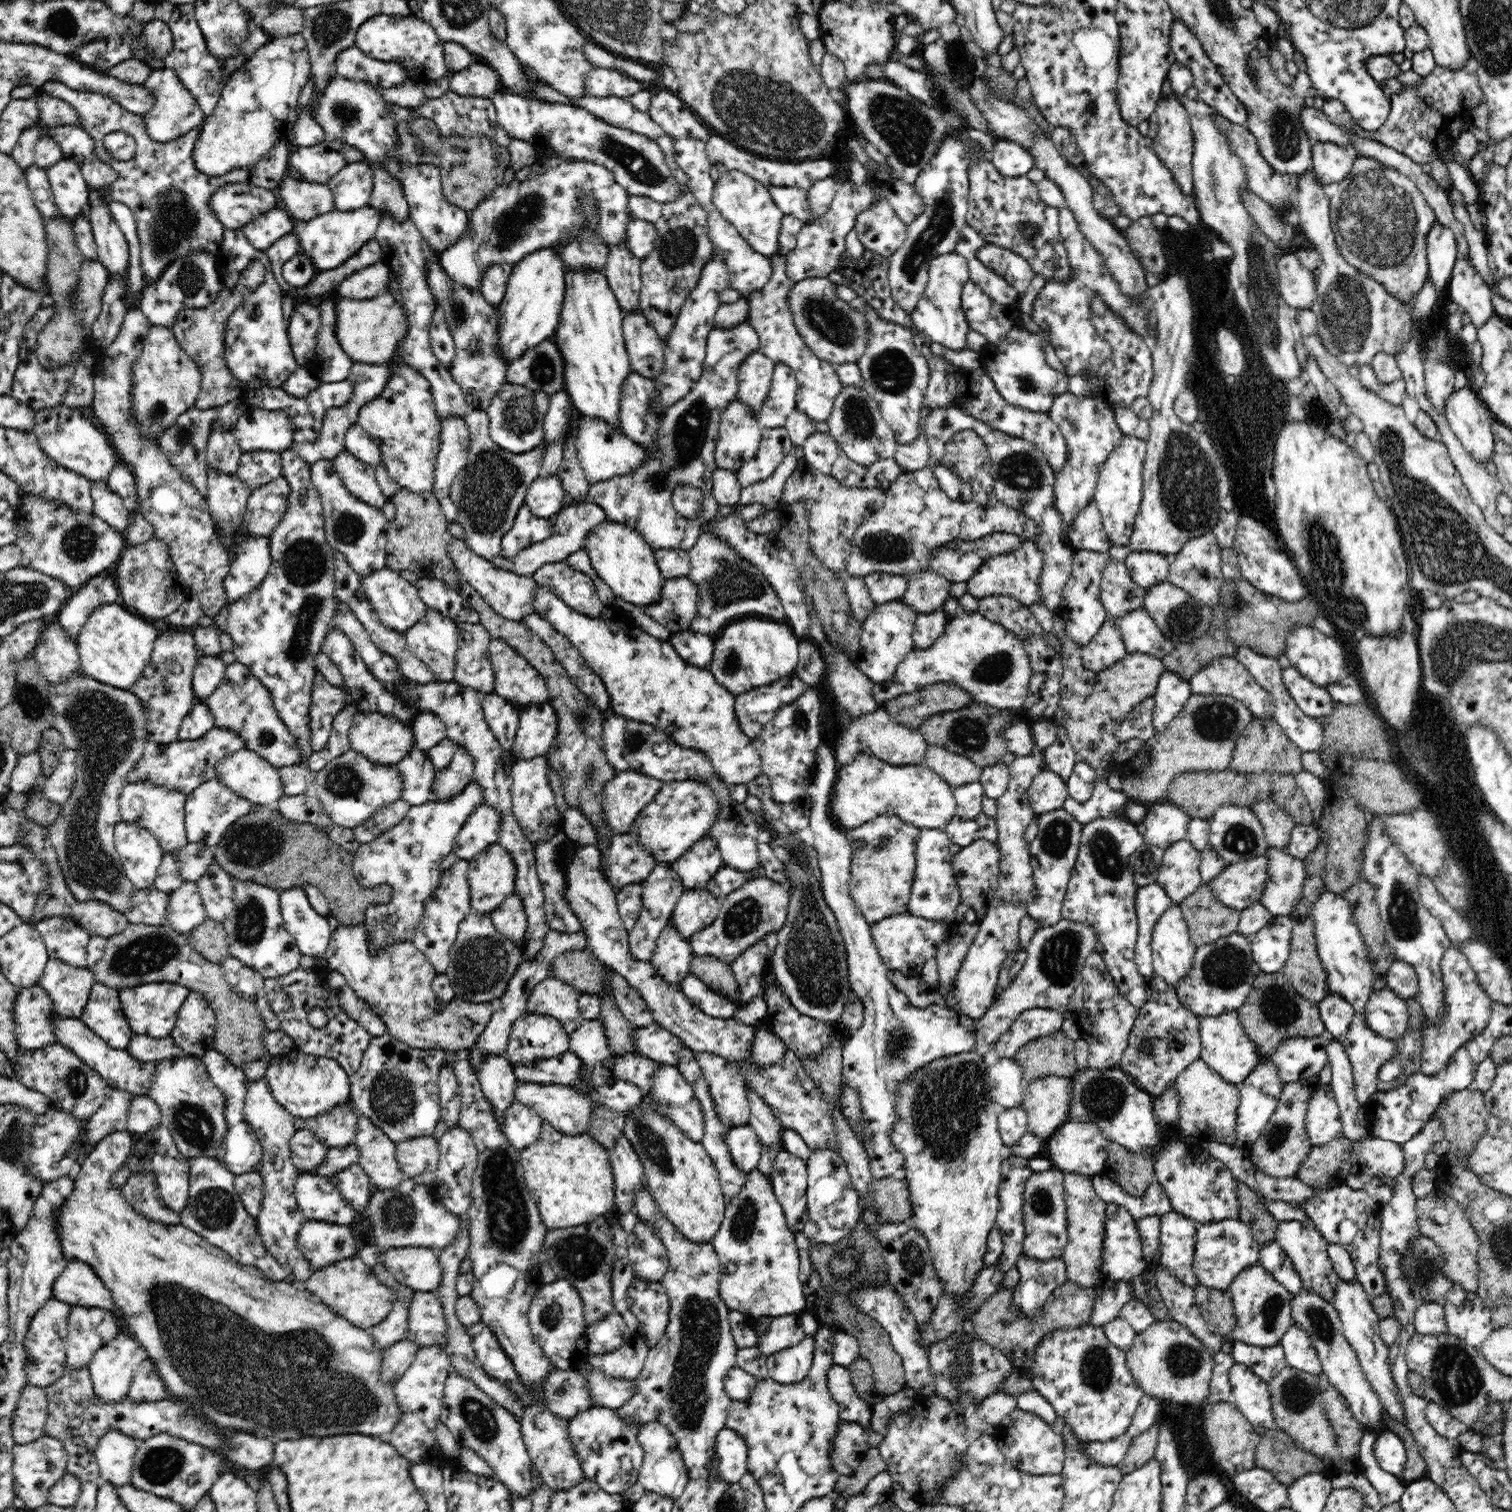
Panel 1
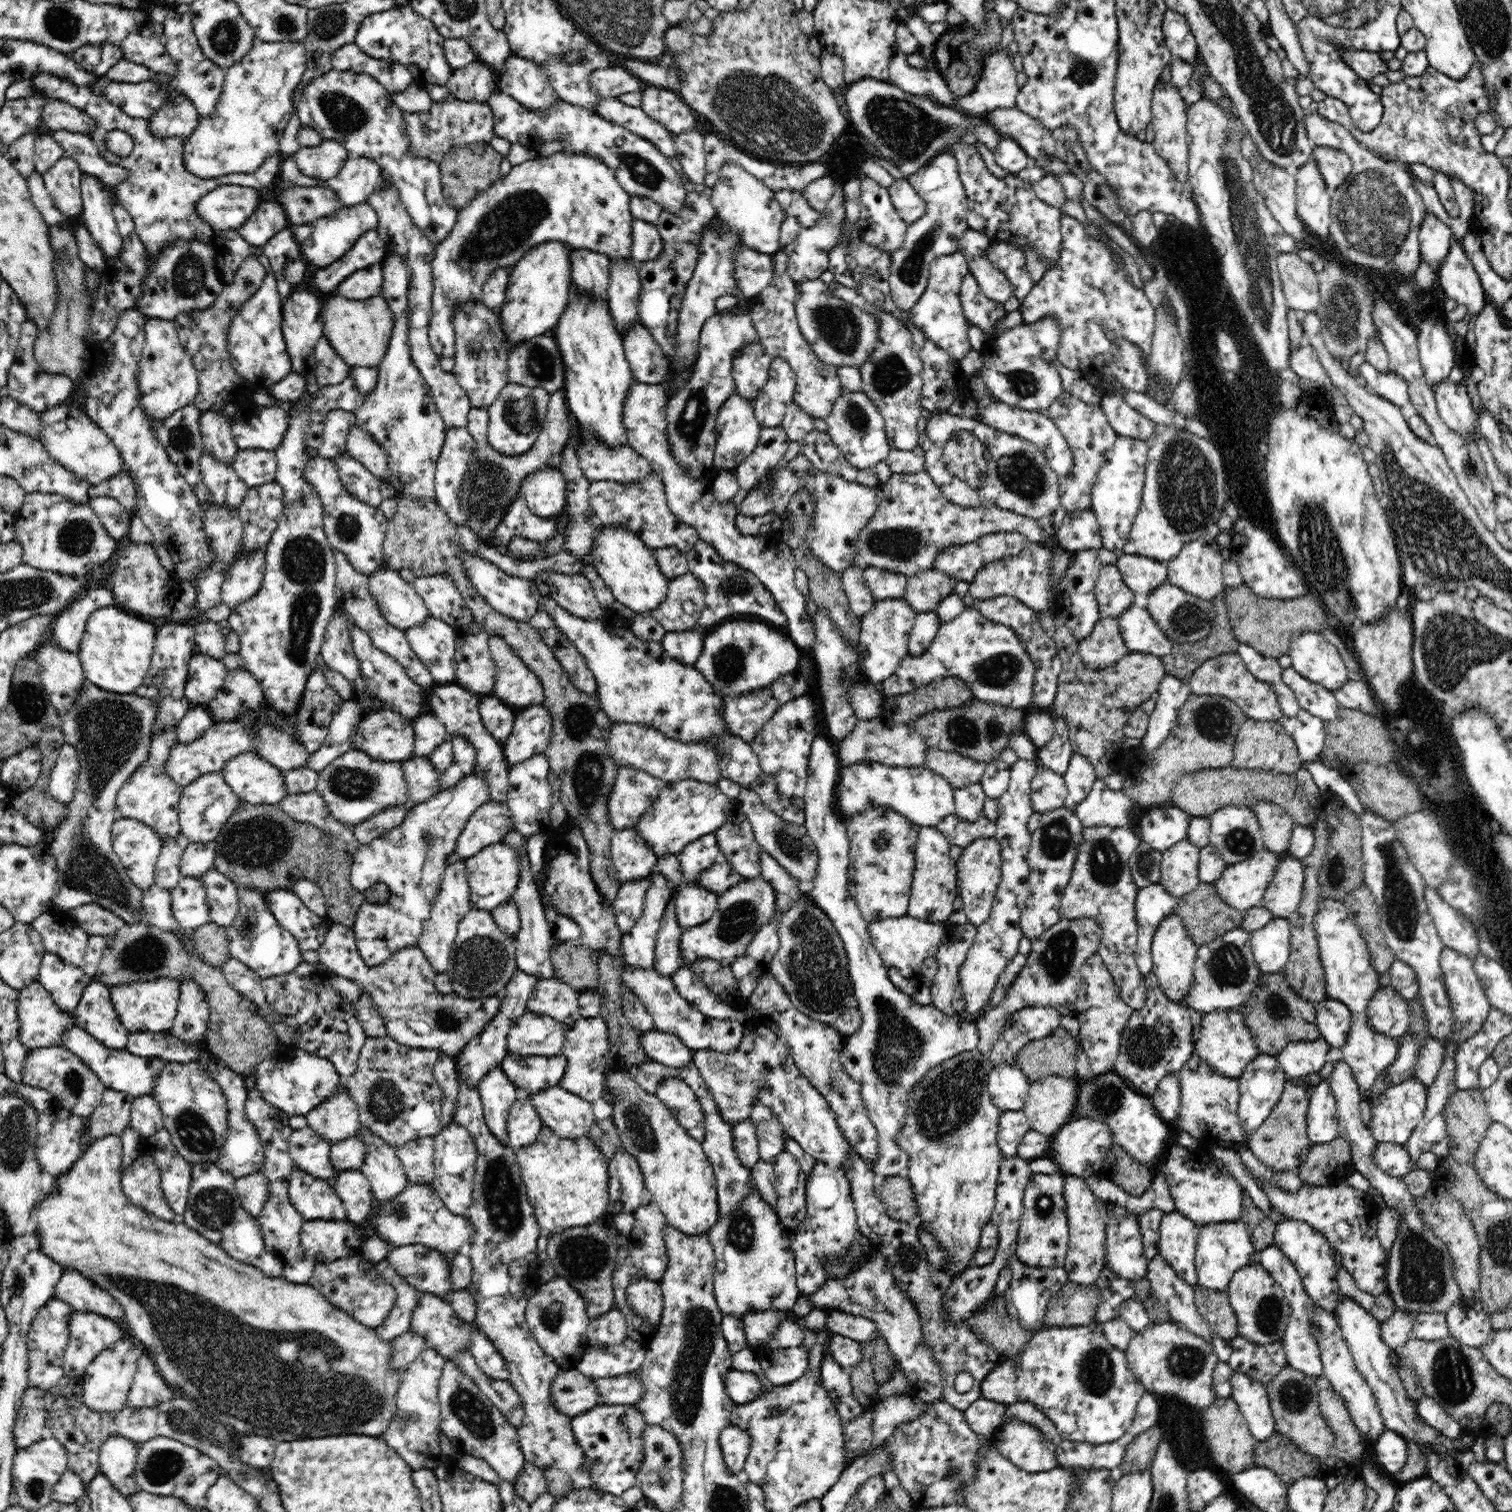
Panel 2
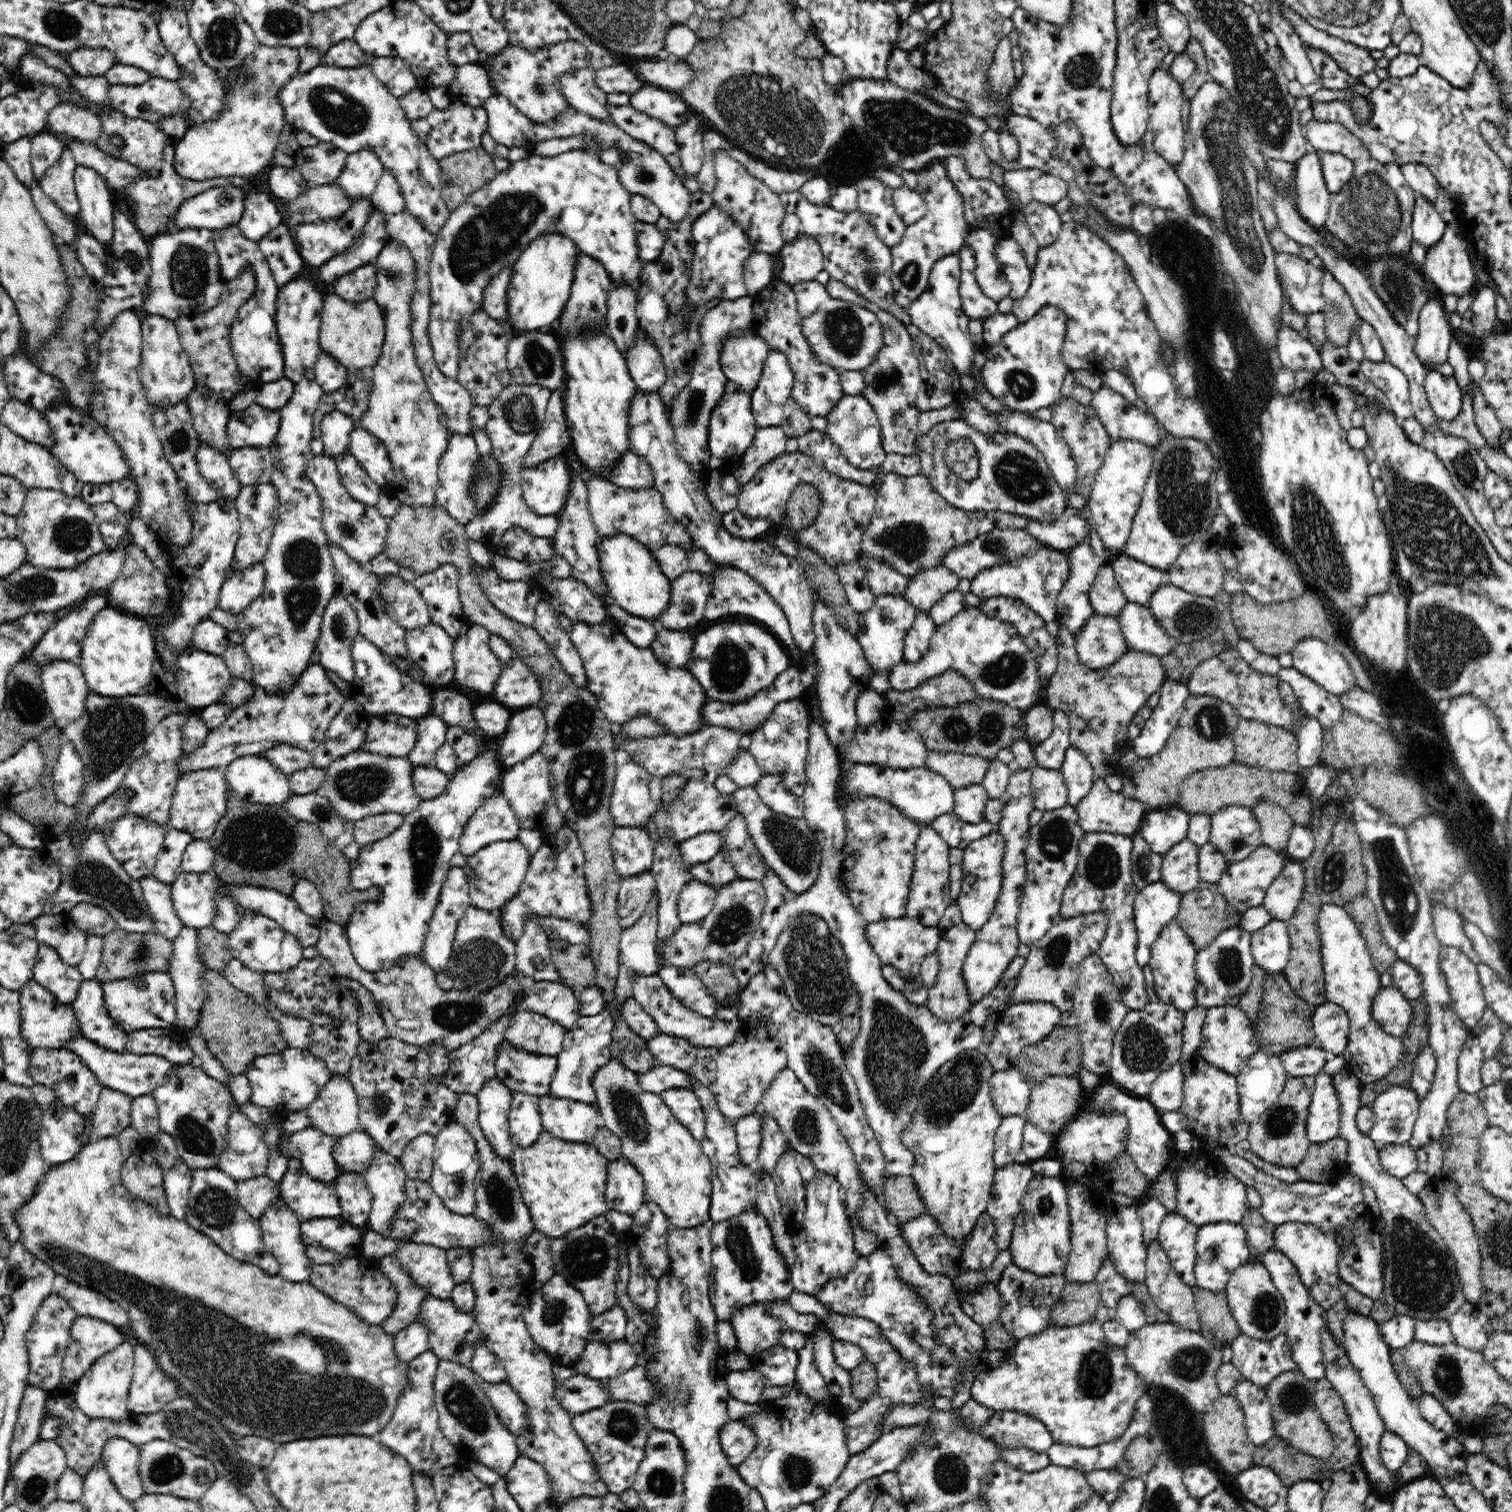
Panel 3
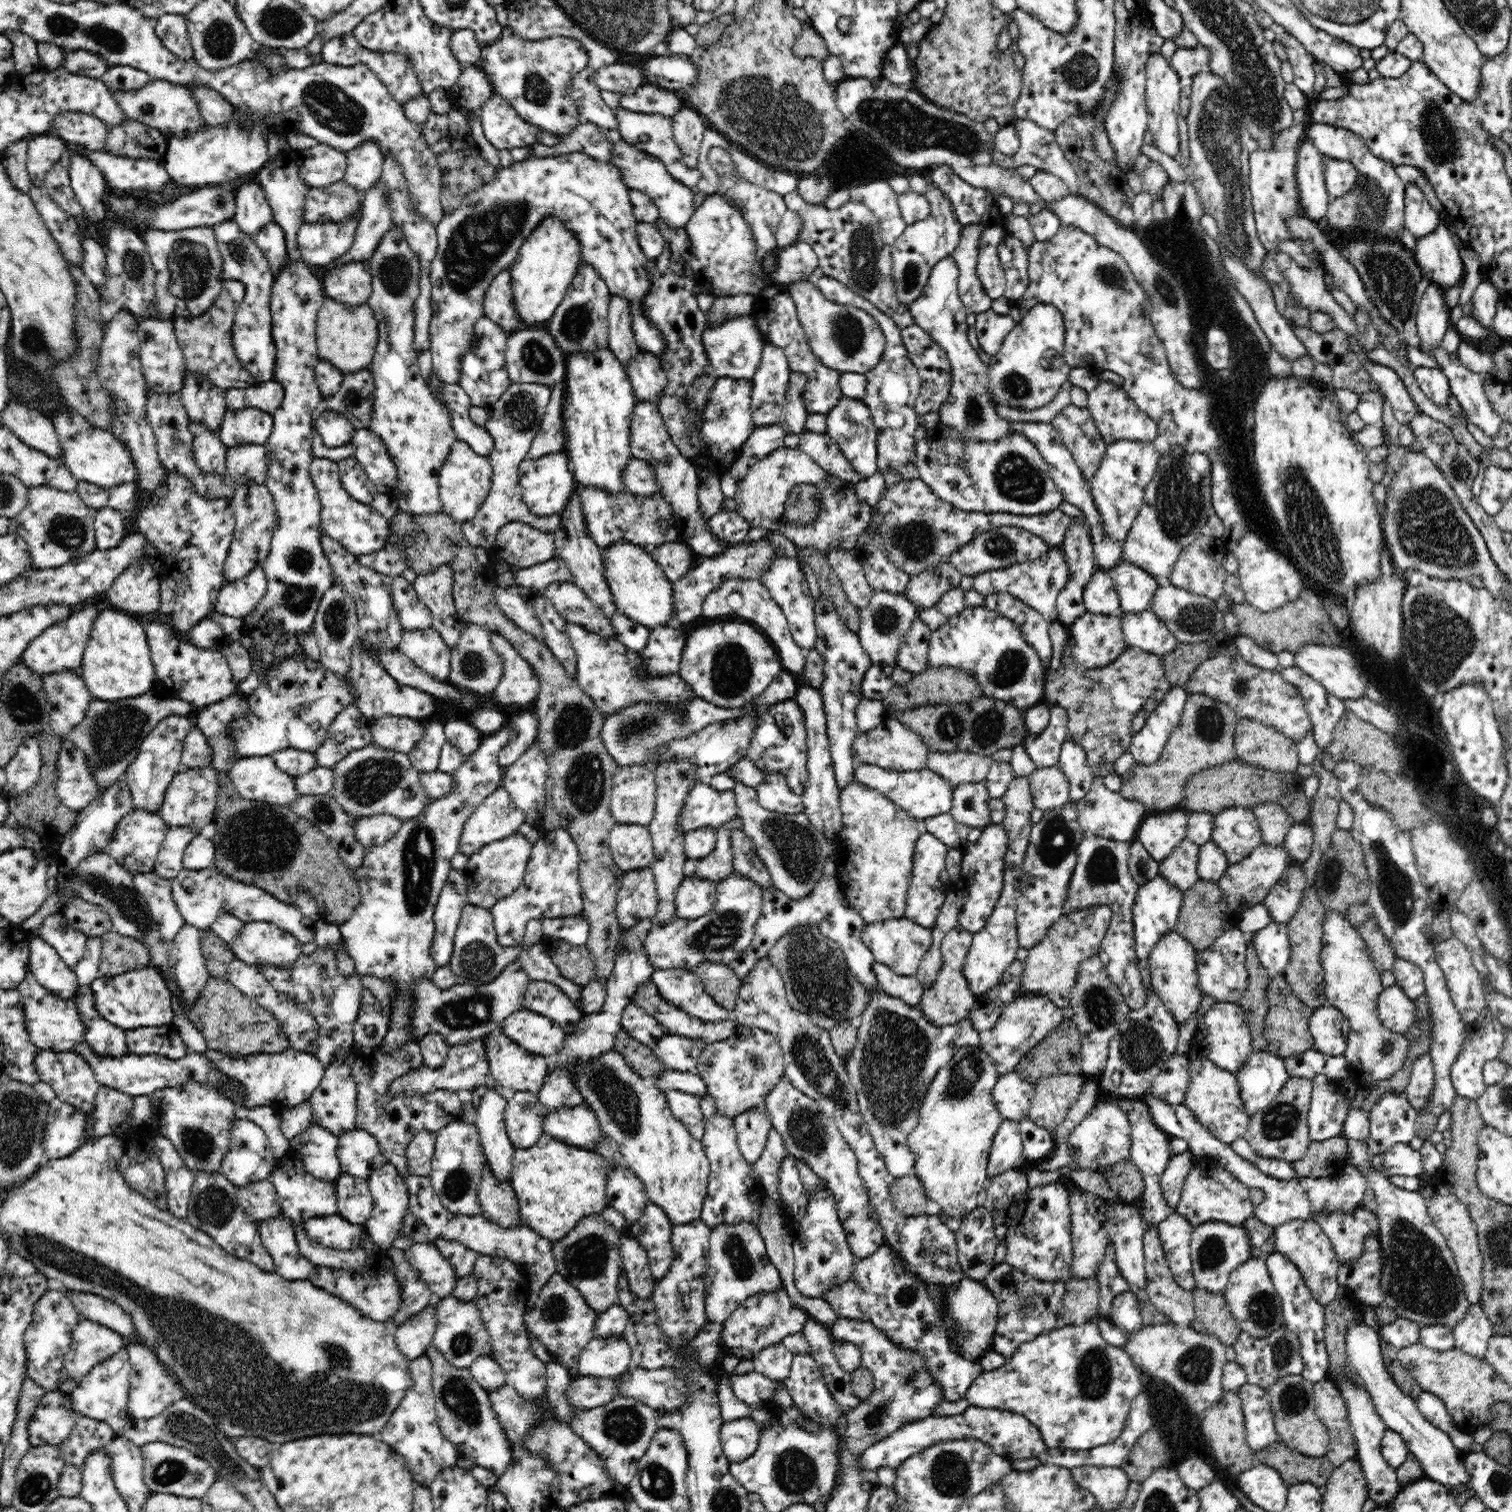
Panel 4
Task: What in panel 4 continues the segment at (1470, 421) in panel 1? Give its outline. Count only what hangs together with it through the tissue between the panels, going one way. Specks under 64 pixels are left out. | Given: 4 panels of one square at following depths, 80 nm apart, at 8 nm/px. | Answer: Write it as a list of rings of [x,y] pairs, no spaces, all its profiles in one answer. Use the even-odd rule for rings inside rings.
[[[1416,366],[1412,368],[1412,376],[1424,394],[1438,404],[1446,406],[1446,400],[1452,396],[1448,379],[1440,369],[1433,367]]]

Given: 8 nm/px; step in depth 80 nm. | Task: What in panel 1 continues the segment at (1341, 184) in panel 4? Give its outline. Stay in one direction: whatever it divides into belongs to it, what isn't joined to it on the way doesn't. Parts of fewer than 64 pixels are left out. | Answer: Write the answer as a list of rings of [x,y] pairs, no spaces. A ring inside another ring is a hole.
[[[1313,142],[1313,170],[1322,184],[1342,182],[1353,171],[1354,156],[1346,148],[1330,142]]]

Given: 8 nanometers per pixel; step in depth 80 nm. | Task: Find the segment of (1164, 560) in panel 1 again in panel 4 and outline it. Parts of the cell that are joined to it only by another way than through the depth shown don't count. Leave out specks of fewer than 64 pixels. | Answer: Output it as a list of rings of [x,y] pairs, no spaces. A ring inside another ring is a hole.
[[[1124,560],[1107,571],[1116,587],[1120,615],[1150,610],[1159,585],[1148,571]]]

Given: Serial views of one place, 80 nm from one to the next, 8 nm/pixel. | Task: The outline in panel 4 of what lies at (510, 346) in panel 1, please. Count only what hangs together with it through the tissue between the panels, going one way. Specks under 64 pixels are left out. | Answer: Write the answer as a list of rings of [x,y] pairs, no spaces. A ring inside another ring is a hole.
[[[558,217],[544,218],[522,242],[518,256],[508,268],[514,283],[513,301],[521,321],[540,324],[550,320],[576,277],[581,262],[581,246],[576,235]]]

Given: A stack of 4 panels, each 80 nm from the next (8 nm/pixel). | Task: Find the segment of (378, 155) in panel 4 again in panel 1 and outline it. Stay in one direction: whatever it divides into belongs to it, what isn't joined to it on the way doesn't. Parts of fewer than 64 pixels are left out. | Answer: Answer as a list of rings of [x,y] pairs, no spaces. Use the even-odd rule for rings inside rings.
[[[348,162],[325,186],[332,191],[336,211],[368,206],[376,171],[369,162]]]

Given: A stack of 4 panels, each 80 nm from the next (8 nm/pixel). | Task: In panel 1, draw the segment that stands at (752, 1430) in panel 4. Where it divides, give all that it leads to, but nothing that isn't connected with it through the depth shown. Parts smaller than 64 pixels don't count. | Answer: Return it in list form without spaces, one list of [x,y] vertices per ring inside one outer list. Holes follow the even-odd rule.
[[[724,1427],[716,1437],[715,1453],[719,1477],[726,1482],[739,1482],[747,1472],[748,1445],[735,1430]]]

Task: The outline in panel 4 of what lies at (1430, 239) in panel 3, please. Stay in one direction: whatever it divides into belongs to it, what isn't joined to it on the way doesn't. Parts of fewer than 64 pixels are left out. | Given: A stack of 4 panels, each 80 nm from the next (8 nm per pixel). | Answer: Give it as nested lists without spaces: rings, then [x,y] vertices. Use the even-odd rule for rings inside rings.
[[[1405,184],[1404,192],[1404,226],[1414,234],[1415,238],[1422,238],[1437,230],[1439,216],[1432,210],[1432,206],[1417,184]]]

